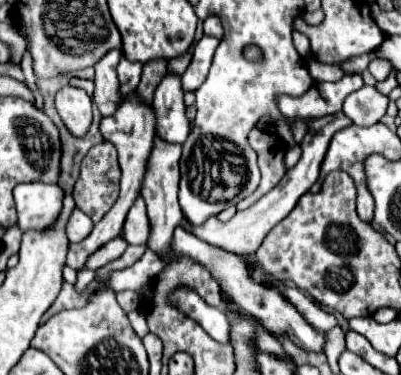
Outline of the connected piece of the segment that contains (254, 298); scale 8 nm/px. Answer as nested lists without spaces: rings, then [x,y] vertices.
[[[183,226],[175,228],[175,236],[173,236],[173,250],[175,254],[187,254],[191,256],[193,260],[199,260],[203,266],[207,266],[211,270],[211,274],[215,276],[215,280],[219,284],[223,284],[223,288],[233,296],[233,300],[247,312],[251,314],[253,318],[257,318],[257,322],[261,322],[261,326],[273,334],[279,342],[283,342],[285,338],[291,340],[295,346],[307,350],[307,352],[323,352],[323,346],[325,346],[325,332],[317,332],[315,328],[311,328],[305,318],[295,310],[295,306],[291,306],[283,296],[279,296],[277,290],[273,288],[265,288],[261,284],[255,284],[251,278],[249,278],[249,272],[247,272],[247,264],[243,264],[243,260],[237,256],[237,254],[231,254],[223,248],[217,248],[217,246],[211,246],[207,242],[203,242],[201,238],[197,238],[193,232],[185,230]]]

